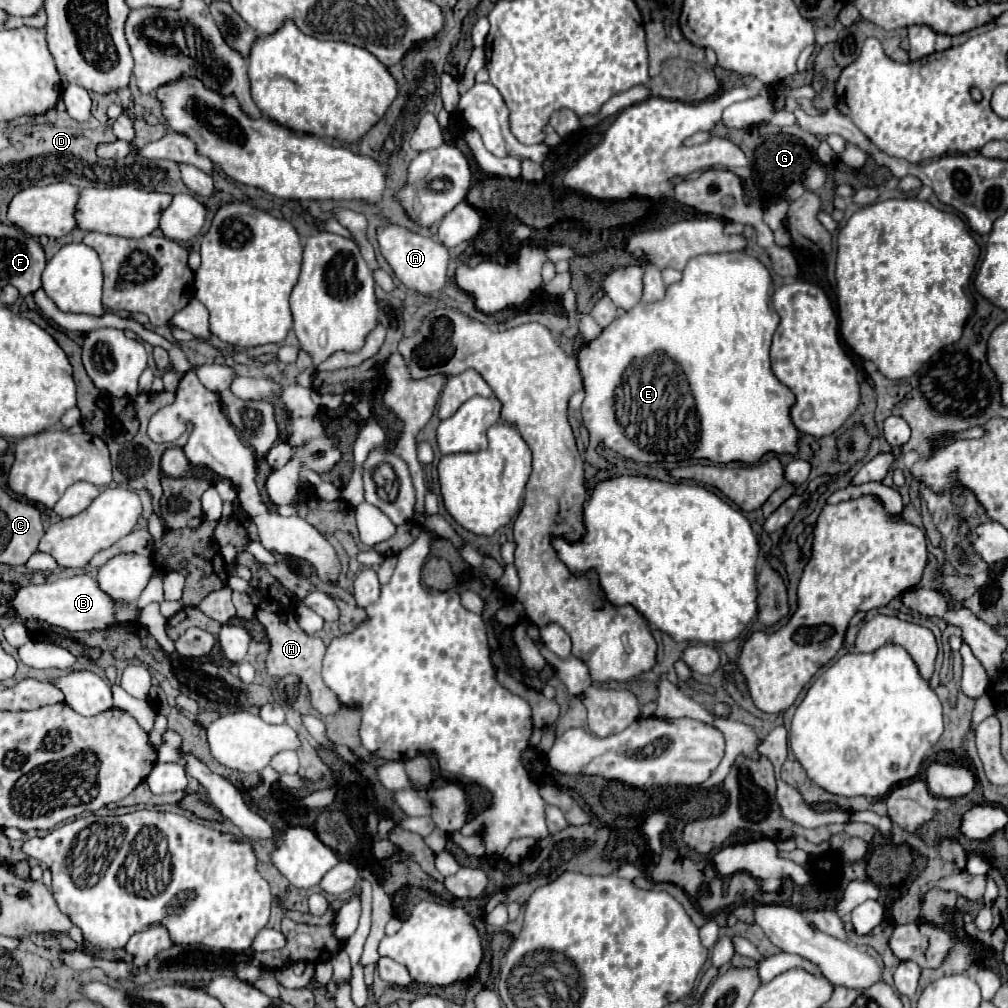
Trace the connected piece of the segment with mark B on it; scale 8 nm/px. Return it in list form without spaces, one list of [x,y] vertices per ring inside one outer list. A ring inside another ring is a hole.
[[[75,575],[75,577],[65,577],[65,579],[55,579],[47,581],[43,585],[27,585],[19,587],[15,599],[9,603],[9,617],[11,619],[39,619],[47,621],[55,627],[67,629],[67,631],[87,631],[87,629],[107,629],[109,625],[131,625],[133,621],[139,621],[141,609],[135,607],[135,617],[131,621],[117,621],[115,611],[117,603],[103,593],[97,587],[97,581],[91,579],[89,575]]]

